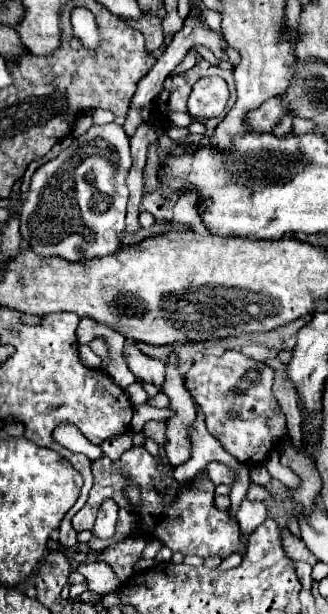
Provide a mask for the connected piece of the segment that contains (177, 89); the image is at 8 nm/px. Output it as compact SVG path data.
M200 60L194 68L190 68L184 74L178 76L168 76L164 80L162 92L156 98L156 112L160 112L160 130L162 134L166 134L168 128L188 127L192 124L193 118L186 112L186 100L192 92L192 86L202 78L202 76L210 76L210 74L220 74L228 84L230 91L230 100L228 108L232 108L236 102L236 86L234 76L232 74L224 74L222 70L218 70L216 66L212 66L206 60Z

